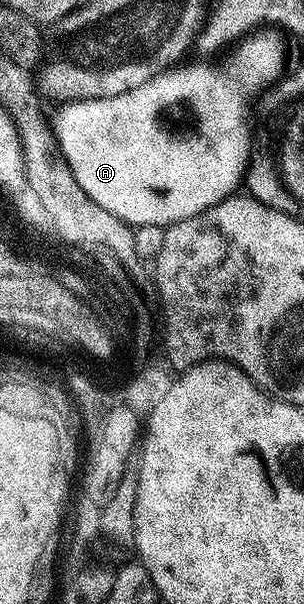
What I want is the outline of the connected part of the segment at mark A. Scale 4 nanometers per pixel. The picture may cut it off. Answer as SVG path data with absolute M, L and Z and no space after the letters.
M251 31L238 42L239 46L235 49L235 61L239 64L239 77L231 69L226 69L223 65L215 63L189 63L190 61L174 65L163 73L153 75L141 87L133 87L133 91L125 91L121 95L112 97L102 97L101 99L89 99L88 101L72 101L64 104L59 114L53 117L53 128L59 147L70 154L71 161L74 162L75 174L81 183L81 191L93 199L105 211L117 215L126 225L140 227L147 221L147 217L167 217L167 225L176 225L184 217L192 217L202 210L213 207L221 203L227 197L236 192L235 189L244 184L249 162L253 157L253 133L251 137L251 97L255 97L271 80L278 80L279 73L283 69L283 41L275 33L259 33L263 31Z

